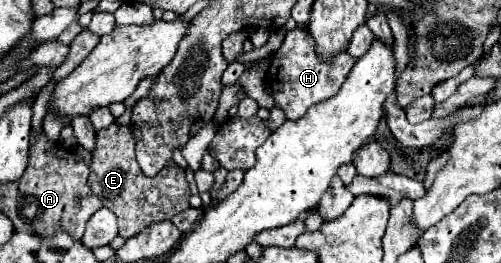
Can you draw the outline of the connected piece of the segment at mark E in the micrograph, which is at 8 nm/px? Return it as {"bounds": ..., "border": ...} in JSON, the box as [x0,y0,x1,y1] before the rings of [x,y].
{"bounds":[88,123,190,239],"border":[[[112,123],[108,129],[96,133],[96,147],[92,149],[88,179],[94,195],[98,195],[104,207],[112,209],[112,213],[118,217],[118,229],[124,239],[138,235],[156,221],[170,221],[174,215],[190,207],[190,187],[186,181],[186,173],[174,161],[168,161],[168,165],[156,177],[144,177],[134,155],[134,131],[136,127],[132,123]]]}

